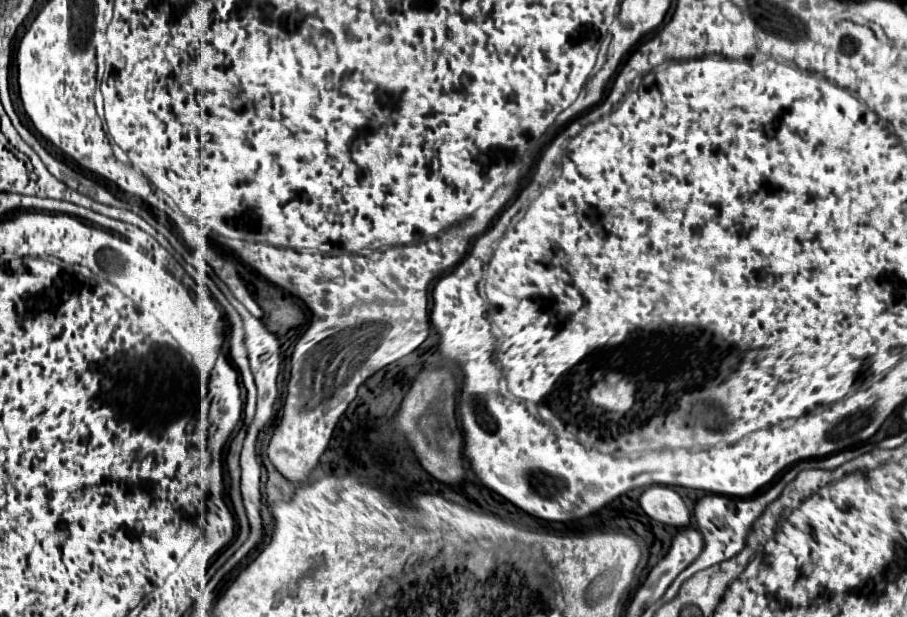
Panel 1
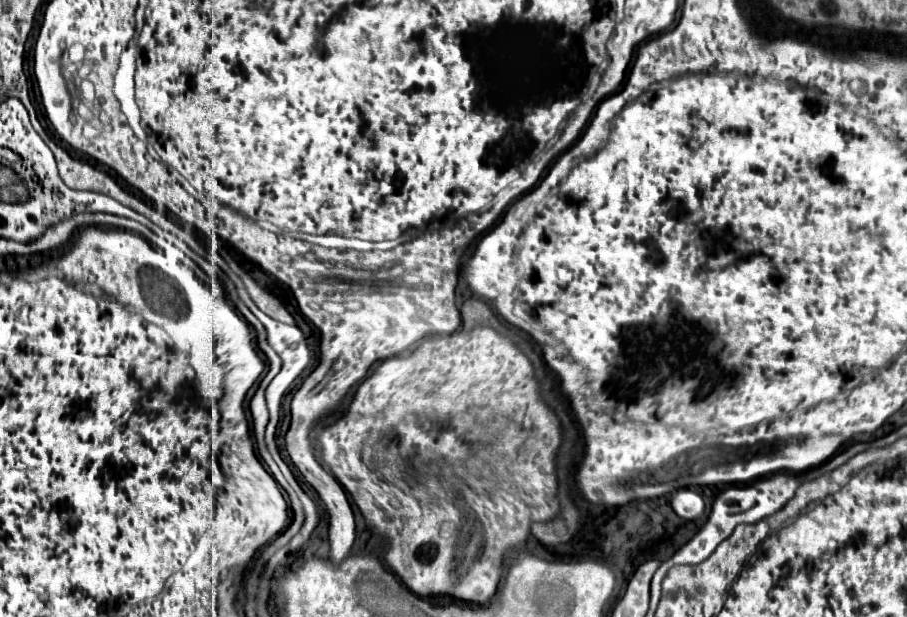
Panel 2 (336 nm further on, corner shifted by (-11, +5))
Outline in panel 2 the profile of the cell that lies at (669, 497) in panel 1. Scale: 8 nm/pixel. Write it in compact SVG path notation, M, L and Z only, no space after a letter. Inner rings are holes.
M681 488L681 490L673 492L673 496L671 496L671 508L673 508L673 512L679 518L695 520L695 518L699 518L703 514L705 504L703 504L703 498L697 492L693 492L689 488Z

